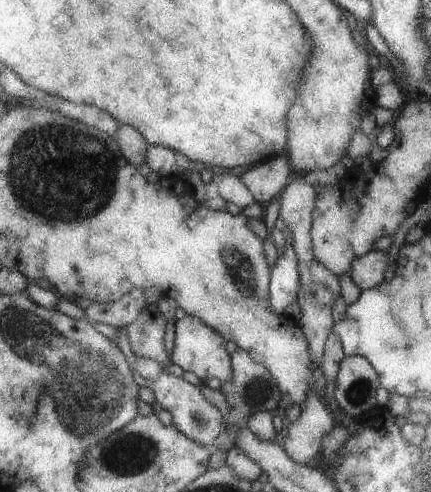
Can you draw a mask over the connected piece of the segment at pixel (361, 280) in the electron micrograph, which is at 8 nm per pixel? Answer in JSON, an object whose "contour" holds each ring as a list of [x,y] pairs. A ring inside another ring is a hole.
{"contour":[[[371,249],[369,252],[358,256],[351,266],[348,274],[351,280],[362,290],[373,288],[383,282],[387,264],[389,264],[387,251]]]}

